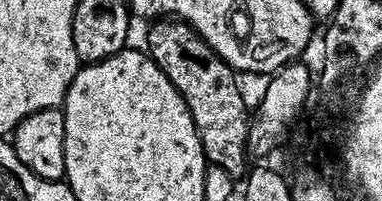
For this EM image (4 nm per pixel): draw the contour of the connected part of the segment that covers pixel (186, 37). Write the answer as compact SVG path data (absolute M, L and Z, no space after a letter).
M162 16L157 20L151 21L146 30L146 42L148 53L151 60L168 76L168 80L180 92L188 112L192 116L192 124L196 124L196 132L200 136L202 151L207 163L216 168L224 168L228 176L236 180L245 179L248 173L248 153L246 141L249 136L249 126L251 122L251 111L246 111L246 98L242 95L242 90L238 87L236 72L216 52L208 43L201 38L186 22L181 20L171 20L169 17Z

